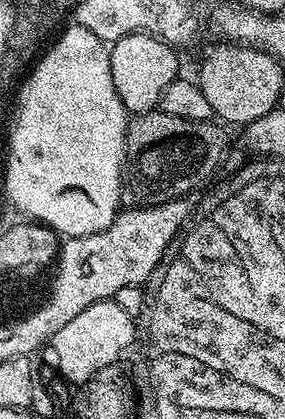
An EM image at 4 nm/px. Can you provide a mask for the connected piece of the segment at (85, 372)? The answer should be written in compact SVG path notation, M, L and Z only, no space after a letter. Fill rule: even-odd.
M93 303L49 339L43 348L43 356L73 385L80 385L99 369L122 358L120 355L133 343L133 331L135 335L134 316L123 313L117 303Z

